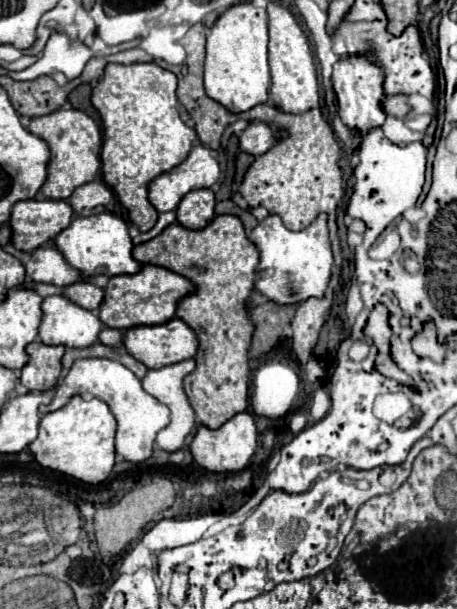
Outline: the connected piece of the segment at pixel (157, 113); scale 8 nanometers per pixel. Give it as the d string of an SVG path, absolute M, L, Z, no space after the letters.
M108 64L104 76L92 90L92 106L100 112L104 126L104 144L102 144L102 176L112 192L116 192L122 206L128 210L128 218L138 226L140 232L148 232L158 218L158 212L148 202L148 184L178 166L186 160L196 140L196 132L188 128L178 114L178 98L176 98L176 76L158 64Z

